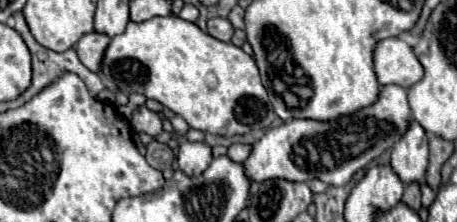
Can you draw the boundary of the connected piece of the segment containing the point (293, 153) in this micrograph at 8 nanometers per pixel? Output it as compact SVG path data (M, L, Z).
M383 86L379 98L353 114L337 120L319 122L309 118L293 118L281 126L269 128L265 136L255 142L251 156L245 160L245 170L251 180L263 182L267 178L287 178L291 182L305 182L319 178L331 186L345 186L351 176L371 164L383 150L391 148L405 134L411 120L407 104L407 90L401 86Z

